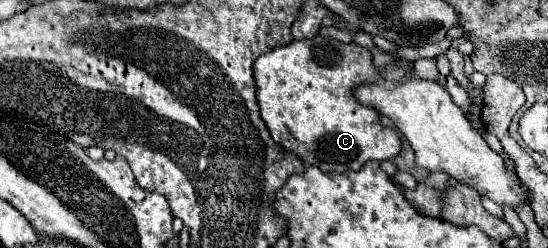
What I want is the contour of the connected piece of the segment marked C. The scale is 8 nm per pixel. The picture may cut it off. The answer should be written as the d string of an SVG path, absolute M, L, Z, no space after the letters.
M316 35L314 39L292 41L284 47L272 49L266 55L260 55L254 63L254 85L256 99L260 107L262 121L266 123L274 143L296 153L302 163L316 165L322 171L344 173L348 169L360 169L368 161L392 159L400 153L400 135L394 129L380 125L378 113L360 105L352 97L356 83L374 81L376 69L372 65L372 55L368 49L356 43L338 43L336 39Z

